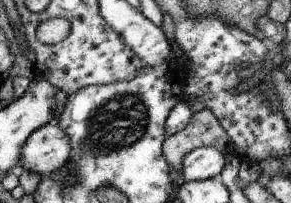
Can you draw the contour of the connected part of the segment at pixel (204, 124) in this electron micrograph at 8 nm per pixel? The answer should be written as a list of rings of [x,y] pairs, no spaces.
[[[201,108],[200,111],[193,113],[183,130],[168,136],[164,152],[172,164],[172,170],[175,170],[178,176],[182,171],[182,160],[191,151],[201,147],[215,147],[224,152],[226,144],[230,141],[214,112]]]

